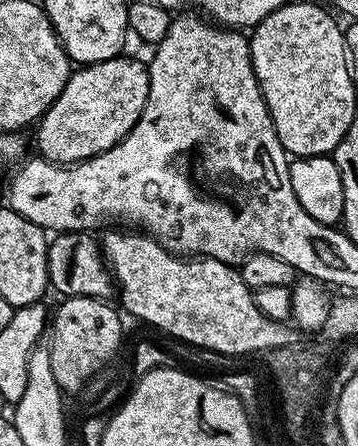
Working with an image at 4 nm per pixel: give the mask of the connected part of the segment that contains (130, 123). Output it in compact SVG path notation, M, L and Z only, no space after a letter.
M118 56L91 62L70 73L63 92L55 95L36 123L40 157L49 162L82 162L99 152L107 152L135 128L149 91L149 67L137 58Z

